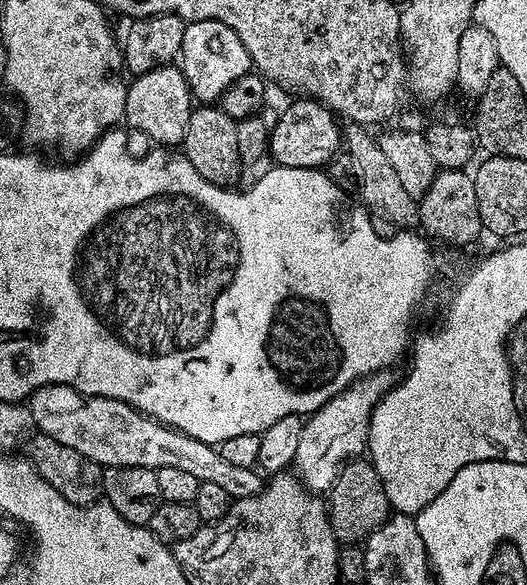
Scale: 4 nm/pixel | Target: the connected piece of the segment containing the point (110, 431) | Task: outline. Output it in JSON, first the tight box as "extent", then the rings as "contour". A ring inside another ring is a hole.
{"extent":[27,383,265,500],"contour":[[[51,383],[49,386],[43,386],[41,389],[35,390],[28,398],[27,403],[35,428],[40,434],[53,437],[55,441],[60,441],[63,445],[72,447],[75,451],[79,451],[79,453],[89,457],[105,469],[109,467],[127,467],[149,468],[156,471],[161,468],[179,468],[184,470],[185,473],[197,477],[200,483],[220,486],[221,489],[229,493],[232,500],[259,495],[265,486],[264,476],[256,468],[230,464],[229,461],[225,460],[225,457],[221,457],[216,446],[197,441],[196,438],[189,437],[174,427],[167,427],[150,416],[141,414],[127,403],[117,401],[115,398],[84,396],[66,383]]]}

